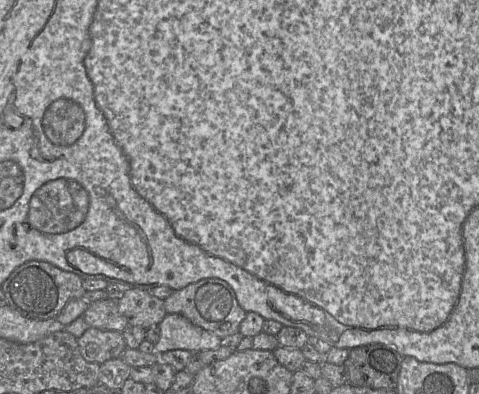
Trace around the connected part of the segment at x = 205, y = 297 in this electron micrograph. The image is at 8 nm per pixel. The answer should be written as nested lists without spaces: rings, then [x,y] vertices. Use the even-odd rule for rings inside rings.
[[[219,278],[203,279],[174,291],[164,300],[164,308],[167,314],[179,314],[219,338],[238,332],[247,313],[239,305],[230,285]]]

